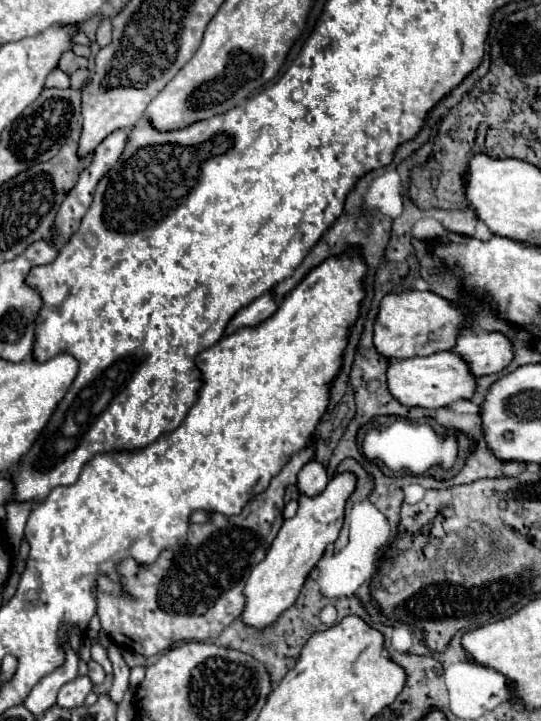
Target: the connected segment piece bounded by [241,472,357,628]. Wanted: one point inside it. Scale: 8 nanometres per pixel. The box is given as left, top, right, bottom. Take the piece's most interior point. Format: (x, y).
(273, 586)

